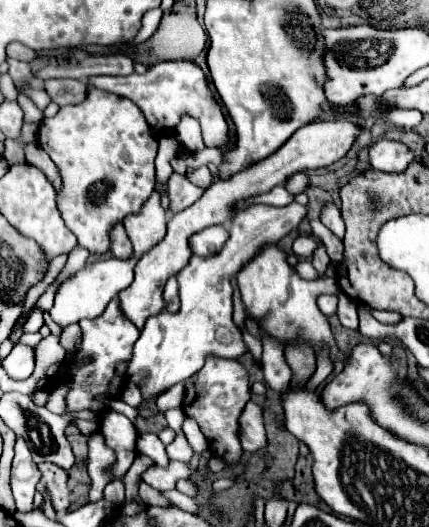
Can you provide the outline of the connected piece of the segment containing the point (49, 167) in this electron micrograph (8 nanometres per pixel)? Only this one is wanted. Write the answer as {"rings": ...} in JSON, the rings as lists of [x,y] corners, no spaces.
{"rings":[[[29,143],[29,145],[25,147],[25,159],[27,159],[31,165],[39,167],[39,169],[49,177],[49,181],[53,183],[53,187],[59,191],[59,185],[61,185],[59,169],[57,169],[57,165],[47,157],[47,153],[45,153],[37,143]]]}

